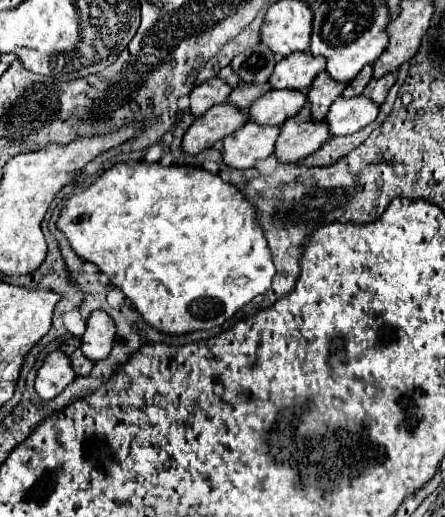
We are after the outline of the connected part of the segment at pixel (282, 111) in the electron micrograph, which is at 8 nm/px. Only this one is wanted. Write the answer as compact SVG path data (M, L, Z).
M272 90L258 98L252 108L248 108L248 114L258 124L282 126L290 116L296 116L306 102L308 98L300 90Z

